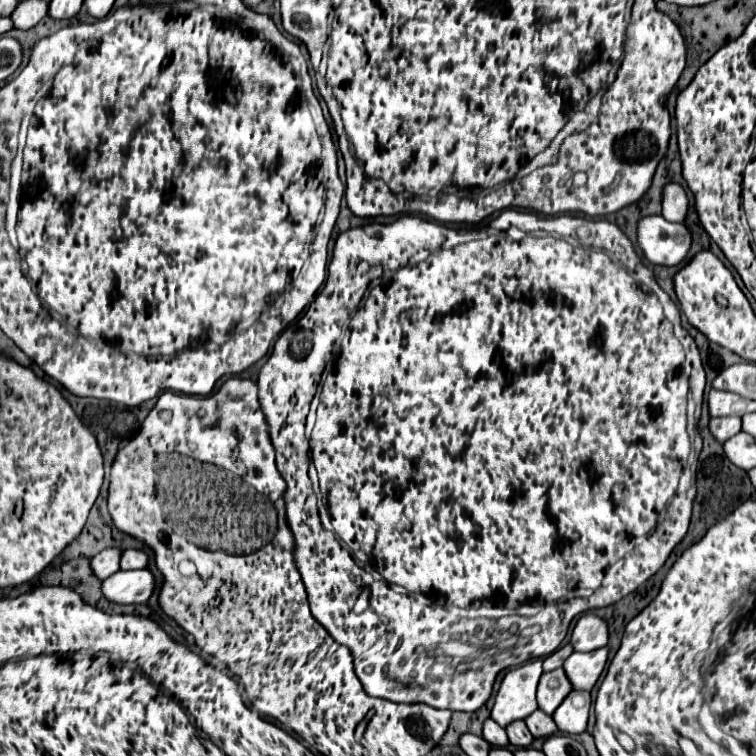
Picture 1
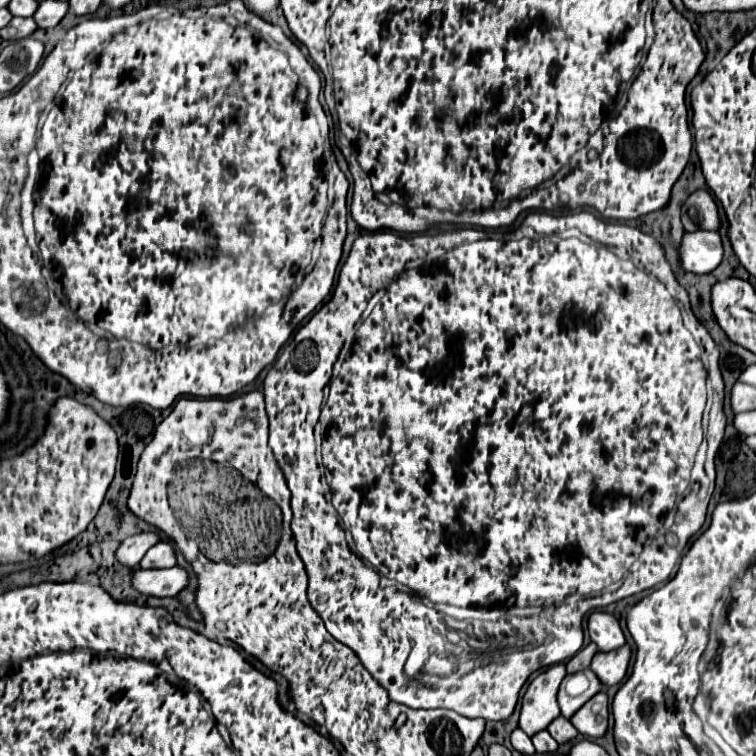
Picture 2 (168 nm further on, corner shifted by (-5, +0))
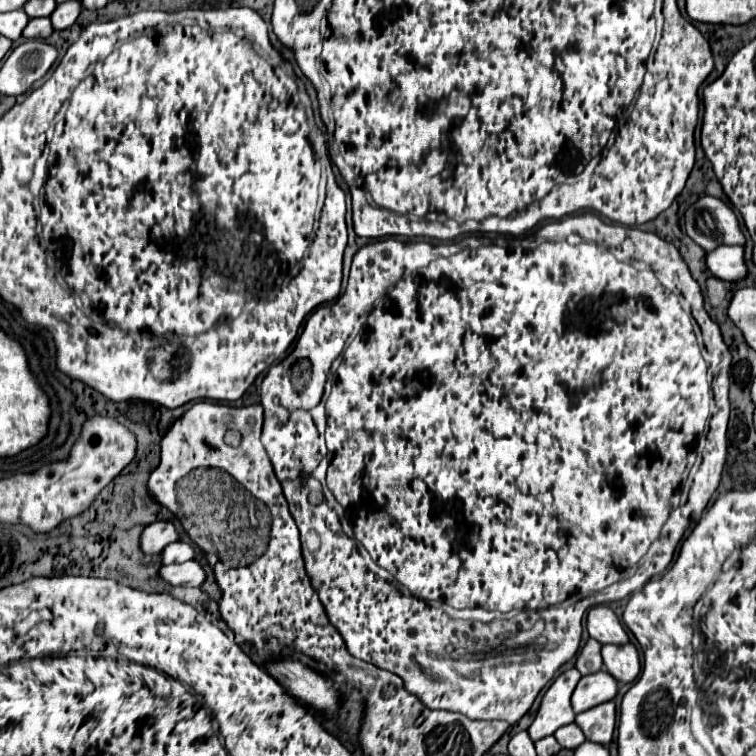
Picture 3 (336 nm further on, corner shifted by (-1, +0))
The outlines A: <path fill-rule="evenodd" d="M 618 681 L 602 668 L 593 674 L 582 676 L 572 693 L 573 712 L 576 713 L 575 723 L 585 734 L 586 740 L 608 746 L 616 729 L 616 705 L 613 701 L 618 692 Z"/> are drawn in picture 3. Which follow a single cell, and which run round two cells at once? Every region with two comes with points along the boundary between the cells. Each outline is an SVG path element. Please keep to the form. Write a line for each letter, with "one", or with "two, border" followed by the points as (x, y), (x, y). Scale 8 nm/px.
A: two, border (612, 700), (605, 700), (576, 714)

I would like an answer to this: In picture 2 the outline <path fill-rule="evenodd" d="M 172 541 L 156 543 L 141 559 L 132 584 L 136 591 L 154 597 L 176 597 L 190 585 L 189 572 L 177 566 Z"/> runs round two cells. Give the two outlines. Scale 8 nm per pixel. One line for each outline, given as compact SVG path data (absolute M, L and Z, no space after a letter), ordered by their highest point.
M172 541L156 543L141 559L140 569L164 569L177 566L177 553Z
M179 566L164 569L138 568L132 577L132 584L143 595L176 597L190 585L189 576L189 572Z

